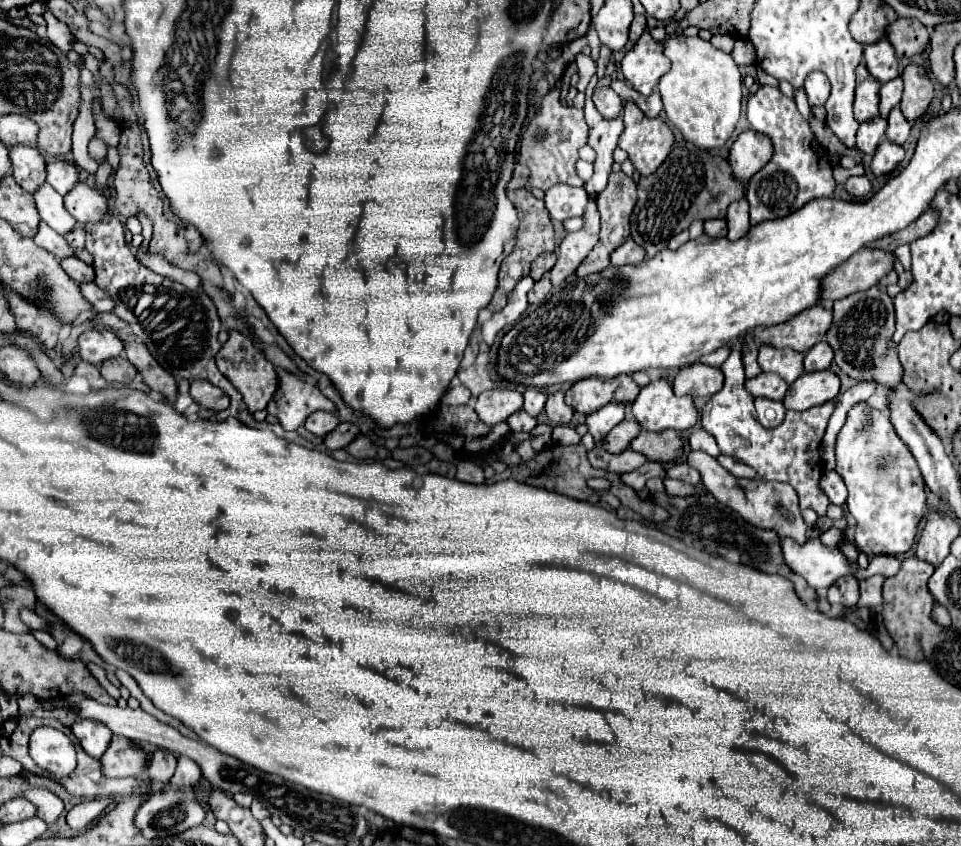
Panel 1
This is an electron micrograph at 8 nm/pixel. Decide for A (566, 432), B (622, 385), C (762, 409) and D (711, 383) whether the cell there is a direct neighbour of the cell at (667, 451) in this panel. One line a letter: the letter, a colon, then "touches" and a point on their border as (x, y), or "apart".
A: apart
B: apart
C: apart
D: apart

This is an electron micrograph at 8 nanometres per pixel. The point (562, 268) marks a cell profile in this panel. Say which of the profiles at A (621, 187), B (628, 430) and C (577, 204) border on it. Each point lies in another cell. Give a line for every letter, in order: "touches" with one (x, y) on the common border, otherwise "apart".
A: touches (598, 235)
B: apart
C: touches (586, 206)

